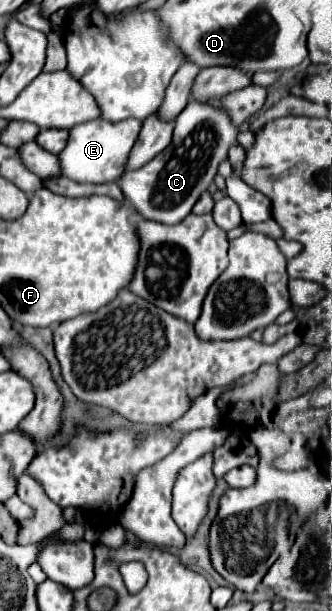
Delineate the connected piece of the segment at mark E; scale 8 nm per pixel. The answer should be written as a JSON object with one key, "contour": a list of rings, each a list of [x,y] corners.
{"contour":[[[103,118],[83,122],[69,130],[69,142],[63,154],[59,154],[63,176],[75,182],[115,182],[123,172],[129,158],[129,152],[137,140],[141,122],[127,118],[121,122],[109,122]]]}

